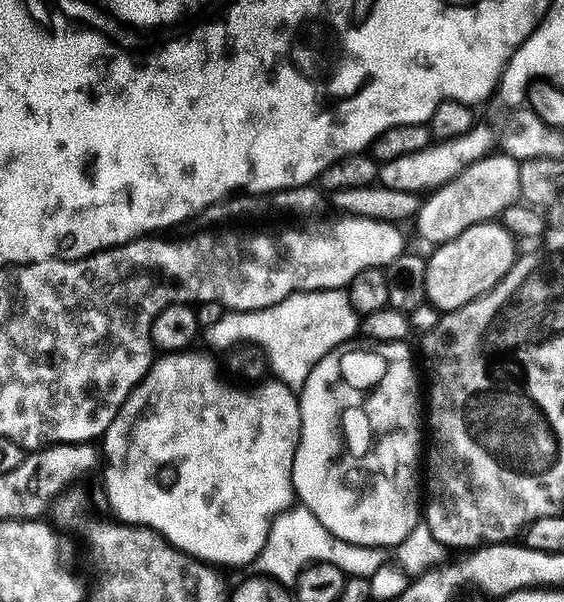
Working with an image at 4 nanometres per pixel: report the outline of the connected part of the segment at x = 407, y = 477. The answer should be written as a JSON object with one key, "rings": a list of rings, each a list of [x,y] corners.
{"rings":[[[399,340],[390,341],[388,343],[369,343],[369,348],[352,348],[353,346],[341,346],[335,348],[330,354],[326,354],[326,358],[322,358],[314,366],[314,370],[310,370],[310,374],[306,378],[304,387],[299,389],[300,397],[300,441],[296,447],[294,454],[294,466],[292,467],[292,490],[295,499],[299,501],[303,507],[310,510],[310,514],[314,514],[314,518],[318,518],[318,522],[322,522],[322,526],[326,526],[326,530],[330,530],[330,534],[334,534],[338,539],[345,540],[351,544],[358,546],[370,546],[371,548],[382,548],[385,550],[395,549],[397,544],[401,544],[406,538],[406,534],[410,534],[410,530],[414,530],[414,526],[421,523],[422,520],[422,444],[420,448],[420,436],[422,440],[422,384],[416,381],[416,368],[412,365],[412,352],[407,348],[407,343]]]}

